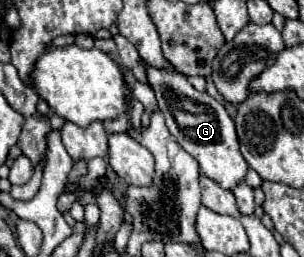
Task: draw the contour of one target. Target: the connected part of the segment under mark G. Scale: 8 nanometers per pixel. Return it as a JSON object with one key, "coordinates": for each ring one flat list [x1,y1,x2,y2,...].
{"coordinates":[[147,65,147,77,155,91,157,103,161,113,165,115,167,127,171,135,177,139,177,143,197,159,201,173,209,179,213,179,223,189,233,189,237,183,245,179,245,173,249,165,245,163,239,141,235,133,235,123,229,117,227,109,209,97,207,93,199,93,191,87,191,83,185,79,185,75,175,71,159,71,151,65]]}

